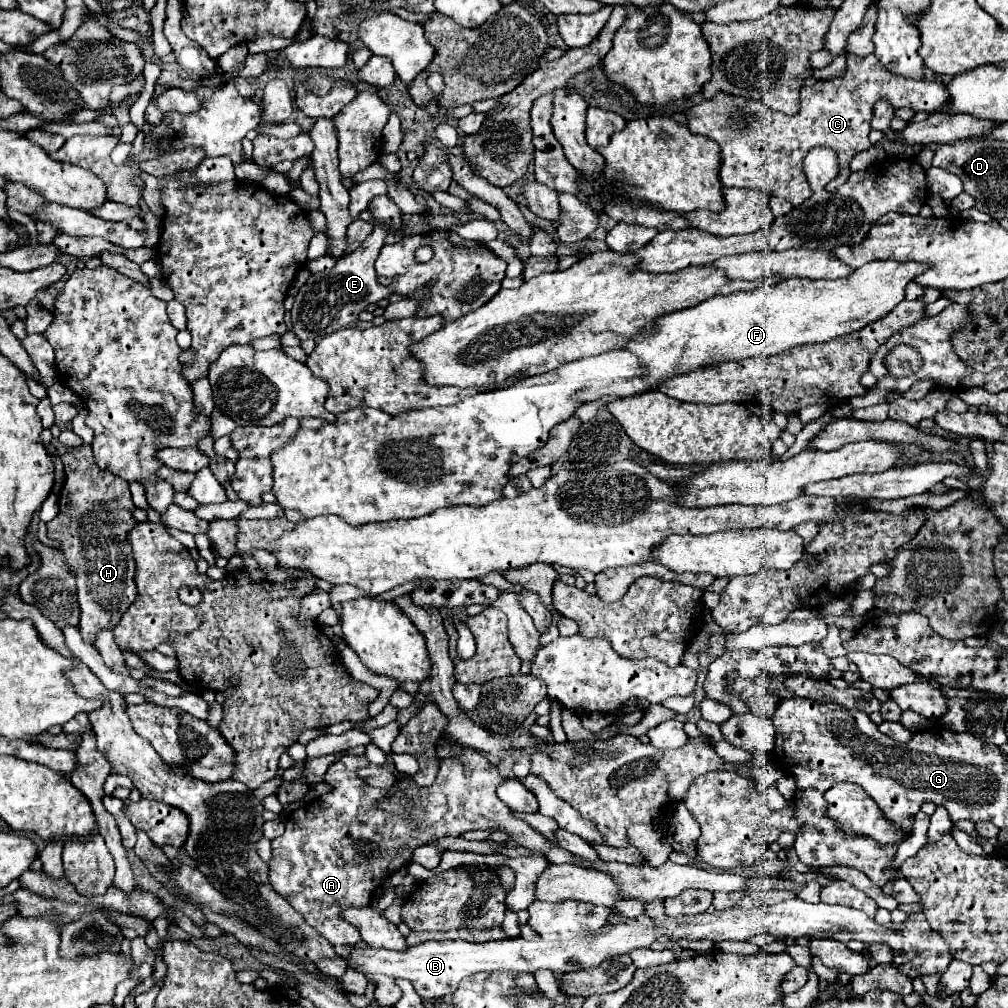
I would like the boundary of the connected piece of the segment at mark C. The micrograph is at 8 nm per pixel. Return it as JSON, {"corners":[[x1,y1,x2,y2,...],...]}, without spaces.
{"corners":[[848,54,846,70,840,76,820,80,814,86,804,86,800,90,798,114,788,116,770,110,764,102,722,92,692,106,684,114,692,134,702,134,720,146,720,182,724,186,758,188,772,196,784,198,792,206,798,206,812,194,808,178,802,170,802,162,808,150,820,146,836,152,840,172,826,186,826,190,832,192,848,180,850,160,858,152,872,146,868,142,870,118,878,100,888,100,894,110,908,106,916,112,936,112,946,104,946,98,948,92,940,82,910,80,890,74,874,54,868,54,866,58]]}

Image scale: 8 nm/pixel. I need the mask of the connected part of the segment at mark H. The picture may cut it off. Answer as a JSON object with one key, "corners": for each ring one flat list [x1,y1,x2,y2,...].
{"corners":[[52,438,62,456,66,482,60,492,60,512,48,522,48,538,60,542,60,552,78,582,80,602,80,632,88,644,94,644,94,634,104,626,116,626,122,614,136,600,134,558,126,538,134,528,132,496,128,482,101,470,94,461,91,445,66,448,58,438]]}

